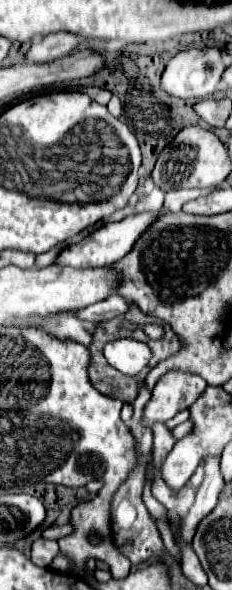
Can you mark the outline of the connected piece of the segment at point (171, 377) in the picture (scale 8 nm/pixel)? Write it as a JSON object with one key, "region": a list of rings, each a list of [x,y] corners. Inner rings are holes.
{"region":[[[174,369],[172,373],[160,377],[152,389],[152,399],[144,411],[144,421],[148,425],[154,421],[168,421],[178,411],[188,409],[196,397],[204,393],[204,387],[208,387],[208,383],[200,375]]]}

